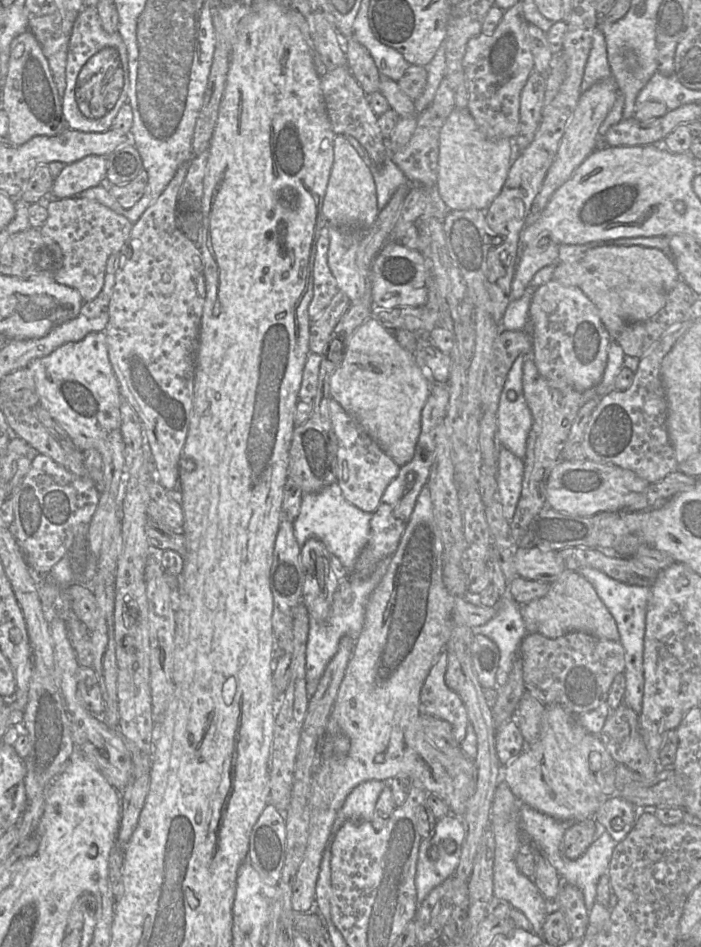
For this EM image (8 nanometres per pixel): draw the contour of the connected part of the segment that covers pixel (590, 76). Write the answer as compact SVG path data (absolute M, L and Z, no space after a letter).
M597 27L593 33L592 48L585 66L581 85L582 91L611 77L613 78L613 75L608 62L605 37L600 28Z

